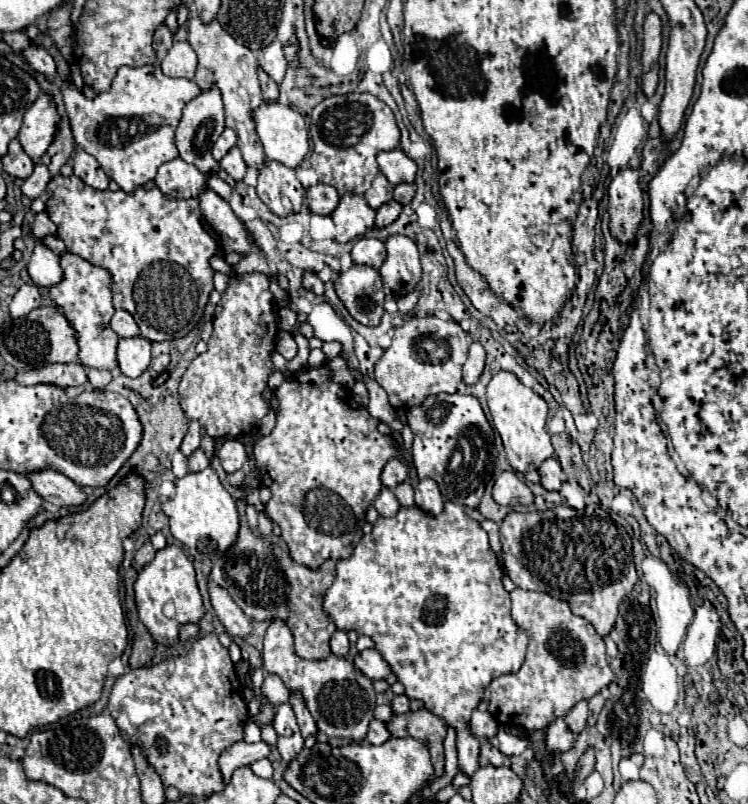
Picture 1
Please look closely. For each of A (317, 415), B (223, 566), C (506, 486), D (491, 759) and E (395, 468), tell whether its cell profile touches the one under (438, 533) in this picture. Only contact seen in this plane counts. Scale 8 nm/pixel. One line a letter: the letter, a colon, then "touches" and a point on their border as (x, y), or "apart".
A: touches (352, 550)
B: touches (322, 598)
C: apart
D: touches (478, 756)
E: apart

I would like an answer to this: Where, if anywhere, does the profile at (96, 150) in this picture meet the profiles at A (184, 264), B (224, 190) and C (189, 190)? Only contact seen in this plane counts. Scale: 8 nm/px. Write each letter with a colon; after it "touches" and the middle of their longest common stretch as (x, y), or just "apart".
A: touches (133, 189)
B: apart
C: touches (160, 166)

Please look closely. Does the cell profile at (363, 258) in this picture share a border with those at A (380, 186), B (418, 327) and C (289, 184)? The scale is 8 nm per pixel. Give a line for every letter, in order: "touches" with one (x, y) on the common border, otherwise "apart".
A: apart
B: apart
C: apart

